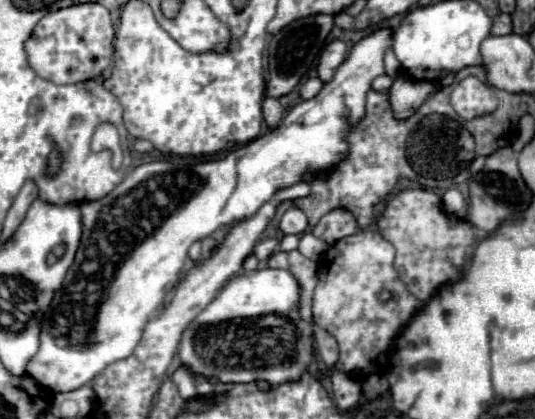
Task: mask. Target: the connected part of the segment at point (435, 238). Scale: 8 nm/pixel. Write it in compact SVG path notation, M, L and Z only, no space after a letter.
M404 189L386 201L382 215L376 219L378 233L396 249L394 267L400 279L420 301L428 301L440 285L460 277L460 269L468 263L474 245L472 225L452 219L442 209L442 197L434 189Z

